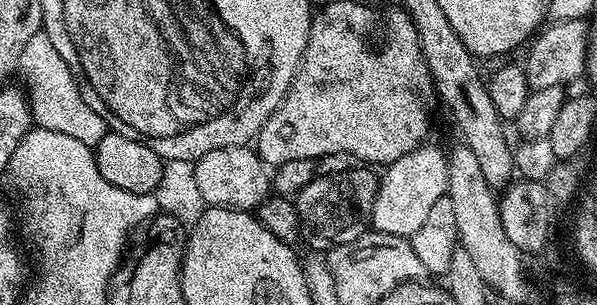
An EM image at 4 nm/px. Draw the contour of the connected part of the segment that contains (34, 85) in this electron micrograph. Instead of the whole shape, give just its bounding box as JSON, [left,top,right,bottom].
[18,34,110,149]

